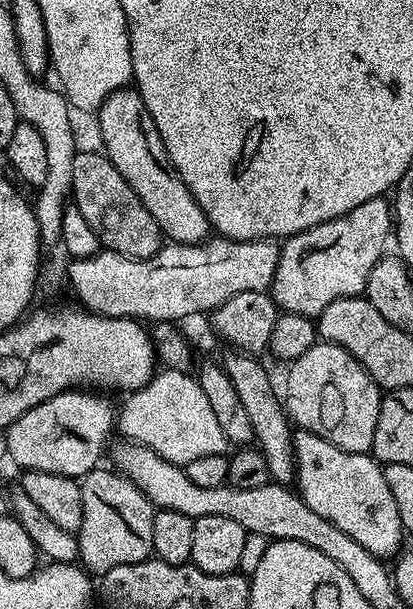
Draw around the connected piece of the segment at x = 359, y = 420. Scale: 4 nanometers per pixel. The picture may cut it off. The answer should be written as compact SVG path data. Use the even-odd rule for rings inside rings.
M318 340L303 356L288 363L283 405L294 427L310 430L340 450L368 454L373 449L375 426L383 391L376 380L347 352L334 342Z

